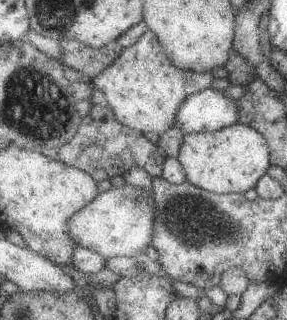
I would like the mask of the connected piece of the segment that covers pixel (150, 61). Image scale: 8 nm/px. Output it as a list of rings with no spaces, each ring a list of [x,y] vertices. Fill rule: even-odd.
[[[149,29],[137,44],[125,48],[123,54],[117,58],[117,61],[92,81],[94,86],[101,88],[105,92],[119,122],[143,134],[153,132],[160,135],[175,127],[179,106],[182,106],[183,102],[186,102],[187,98],[190,98],[193,94],[209,89],[214,79],[211,72],[199,74],[175,66],[168,58],[158,35]]]

